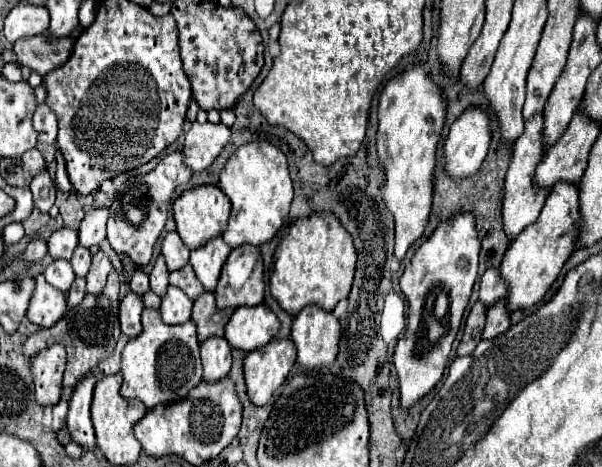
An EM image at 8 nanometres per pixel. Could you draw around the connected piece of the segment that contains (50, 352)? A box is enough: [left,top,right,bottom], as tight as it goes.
[32,345,66,407]

